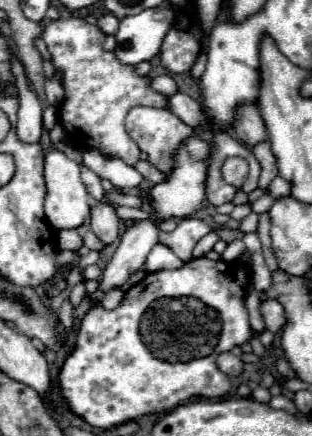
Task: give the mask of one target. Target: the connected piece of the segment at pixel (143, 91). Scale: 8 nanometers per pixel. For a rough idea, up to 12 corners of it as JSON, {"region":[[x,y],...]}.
{"region":[[76,16],[44,26],[78,146],[136,166],[134,106],[164,108],[148,78]]}

